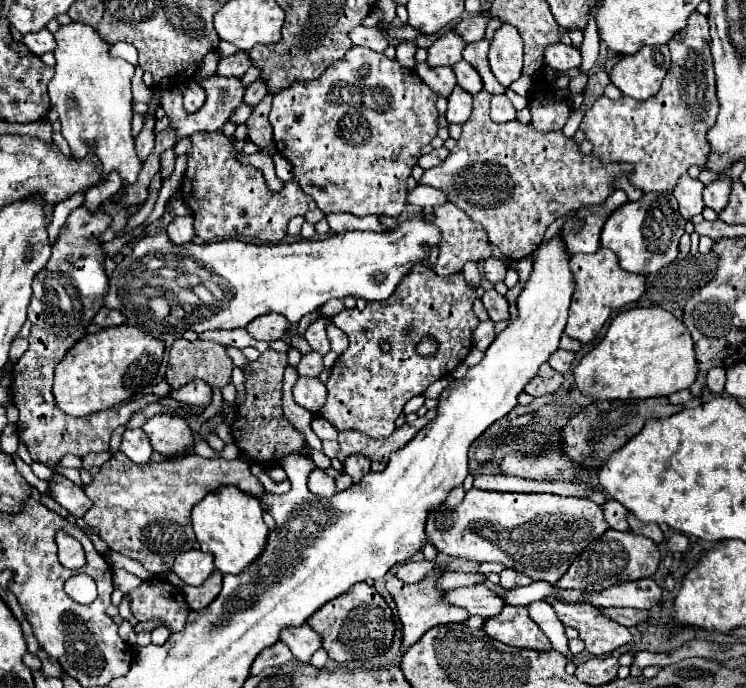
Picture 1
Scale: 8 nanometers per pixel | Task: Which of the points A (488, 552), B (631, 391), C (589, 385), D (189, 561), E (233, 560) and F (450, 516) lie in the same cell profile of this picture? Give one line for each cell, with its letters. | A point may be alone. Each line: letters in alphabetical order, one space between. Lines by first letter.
A F
B C
D
E

